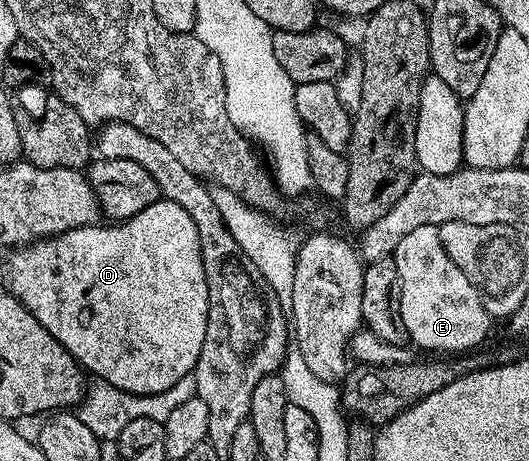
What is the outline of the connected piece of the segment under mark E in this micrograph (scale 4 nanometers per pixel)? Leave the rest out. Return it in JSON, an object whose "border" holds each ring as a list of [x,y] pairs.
{"border":[[[438,225],[419,226],[411,234],[403,234],[403,242],[395,246],[392,257],[406,337],[414,340],[412,343],[418,349],[433,352],[429,354],[465,354],[477,350],[489,332],[491,317],[476,286],[447,258],[447,250],[439,242]]]}

